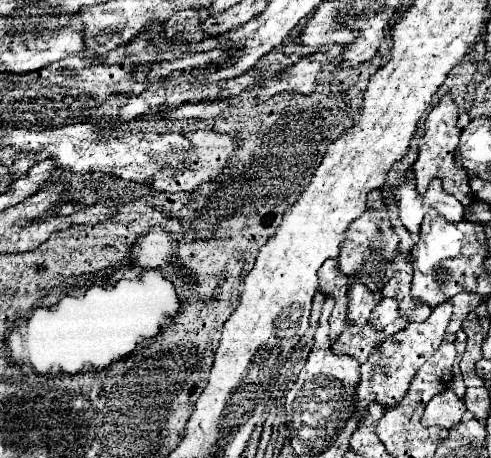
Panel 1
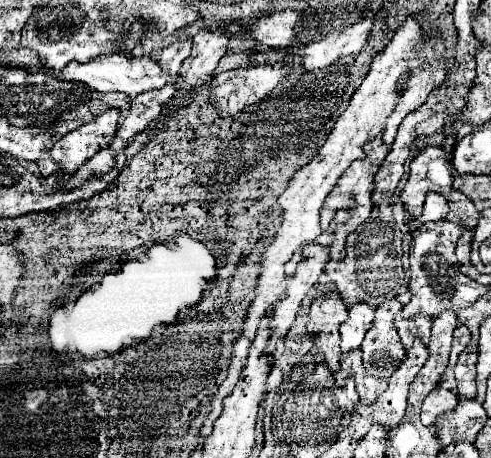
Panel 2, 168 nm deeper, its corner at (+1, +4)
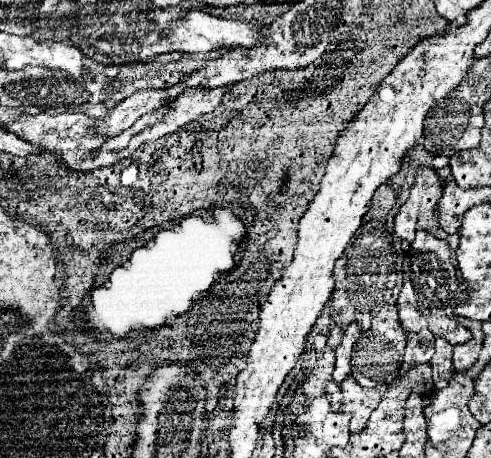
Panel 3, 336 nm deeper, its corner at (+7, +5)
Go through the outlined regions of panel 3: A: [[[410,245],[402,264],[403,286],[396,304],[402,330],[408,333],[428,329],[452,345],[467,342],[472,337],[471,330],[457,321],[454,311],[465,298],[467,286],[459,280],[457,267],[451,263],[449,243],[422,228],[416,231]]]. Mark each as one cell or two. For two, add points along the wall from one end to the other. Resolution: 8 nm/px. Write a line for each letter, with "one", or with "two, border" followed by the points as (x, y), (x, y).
A: one

